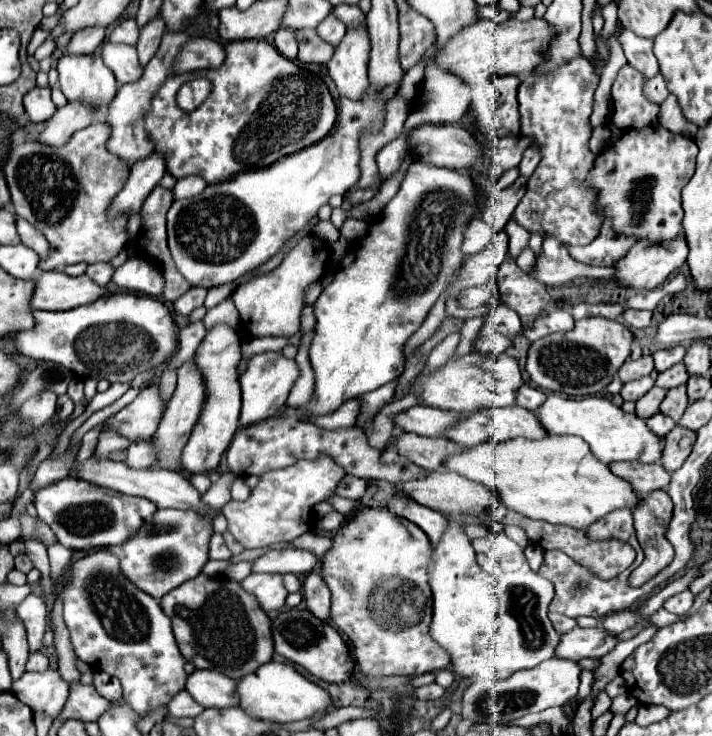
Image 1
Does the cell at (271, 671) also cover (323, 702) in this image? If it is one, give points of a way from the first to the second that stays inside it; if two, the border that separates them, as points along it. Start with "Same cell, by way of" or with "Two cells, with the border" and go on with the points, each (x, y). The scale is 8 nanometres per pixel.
Same cell, by way of (297, 690)

